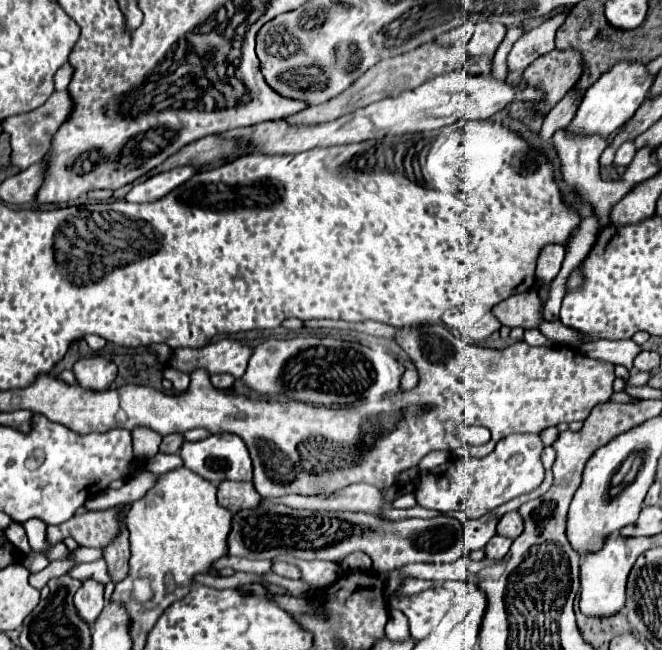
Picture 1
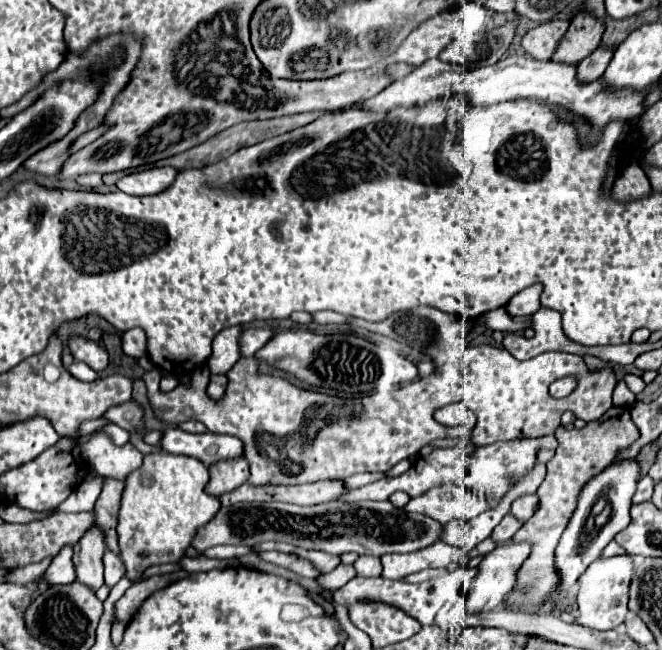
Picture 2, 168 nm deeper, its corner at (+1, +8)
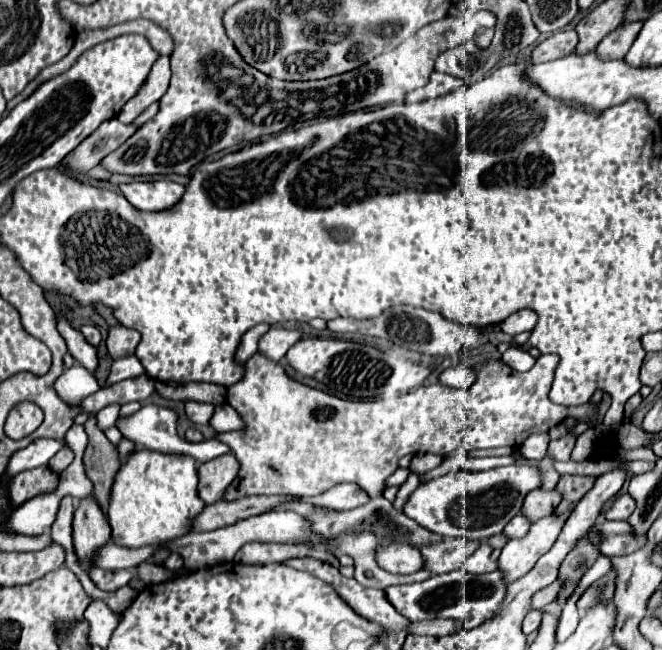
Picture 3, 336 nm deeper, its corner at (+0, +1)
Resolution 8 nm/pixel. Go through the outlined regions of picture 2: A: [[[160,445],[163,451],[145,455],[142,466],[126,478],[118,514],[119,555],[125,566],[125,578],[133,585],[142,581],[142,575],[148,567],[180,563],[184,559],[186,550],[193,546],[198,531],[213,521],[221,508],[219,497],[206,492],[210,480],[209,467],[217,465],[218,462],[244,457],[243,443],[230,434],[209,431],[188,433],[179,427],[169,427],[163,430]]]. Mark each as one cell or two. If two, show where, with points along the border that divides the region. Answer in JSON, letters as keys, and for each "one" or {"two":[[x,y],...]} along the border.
{"A":{"two":[[163,451],[197,458],[208,467]]}}

